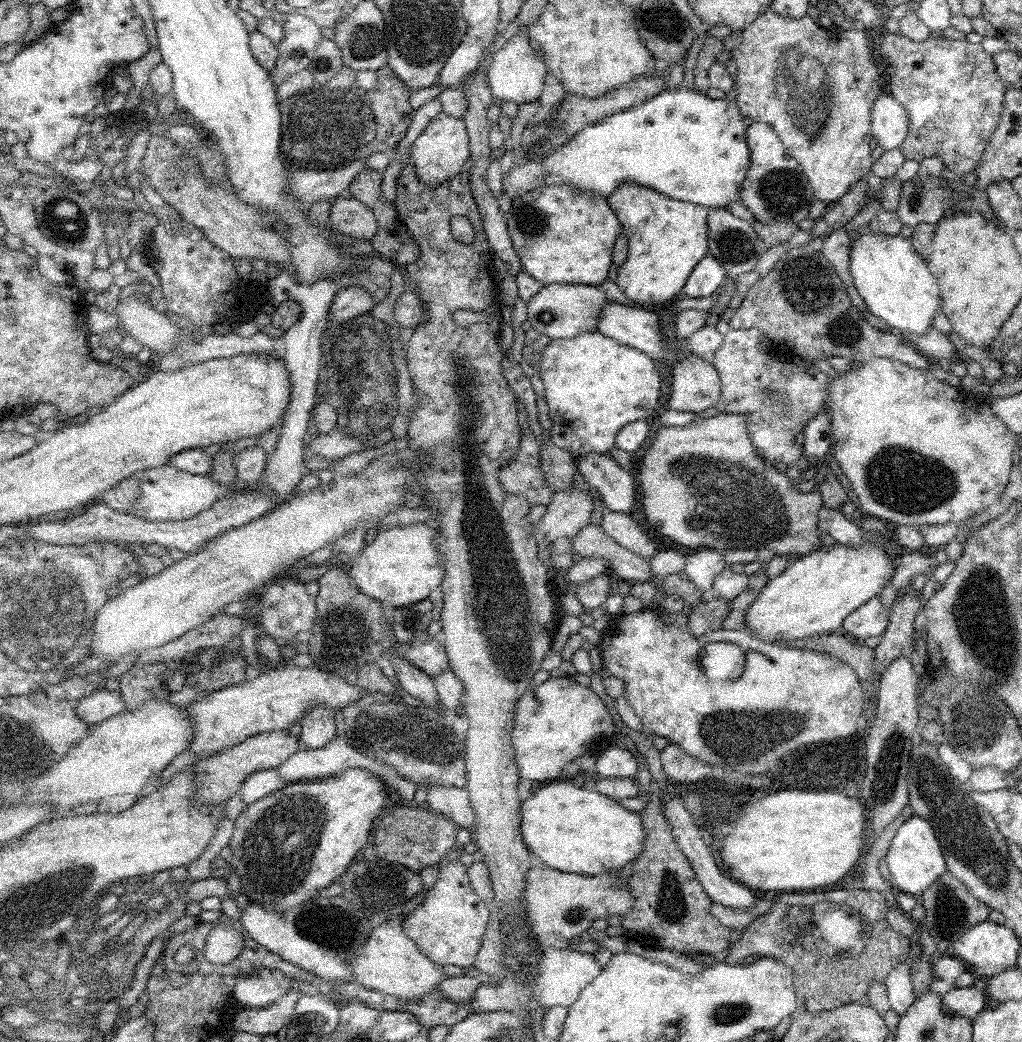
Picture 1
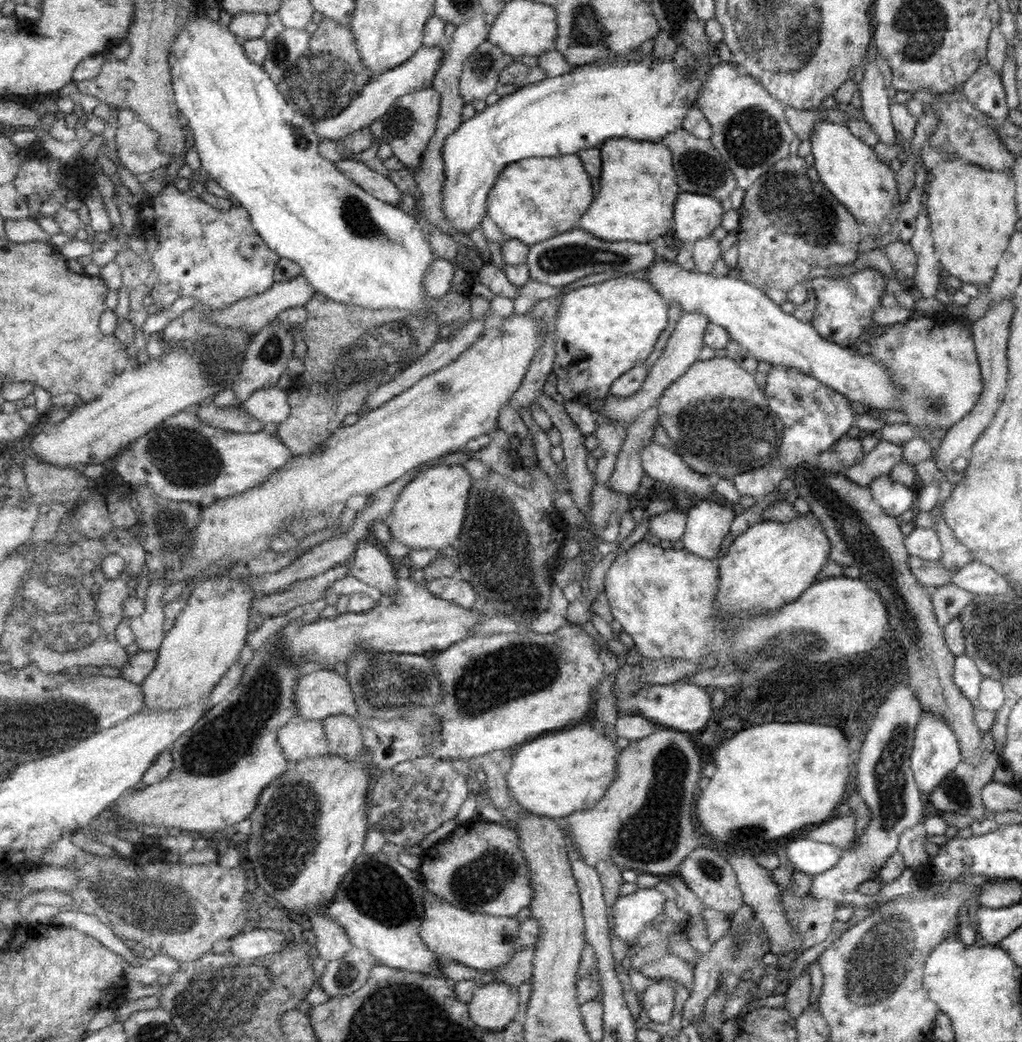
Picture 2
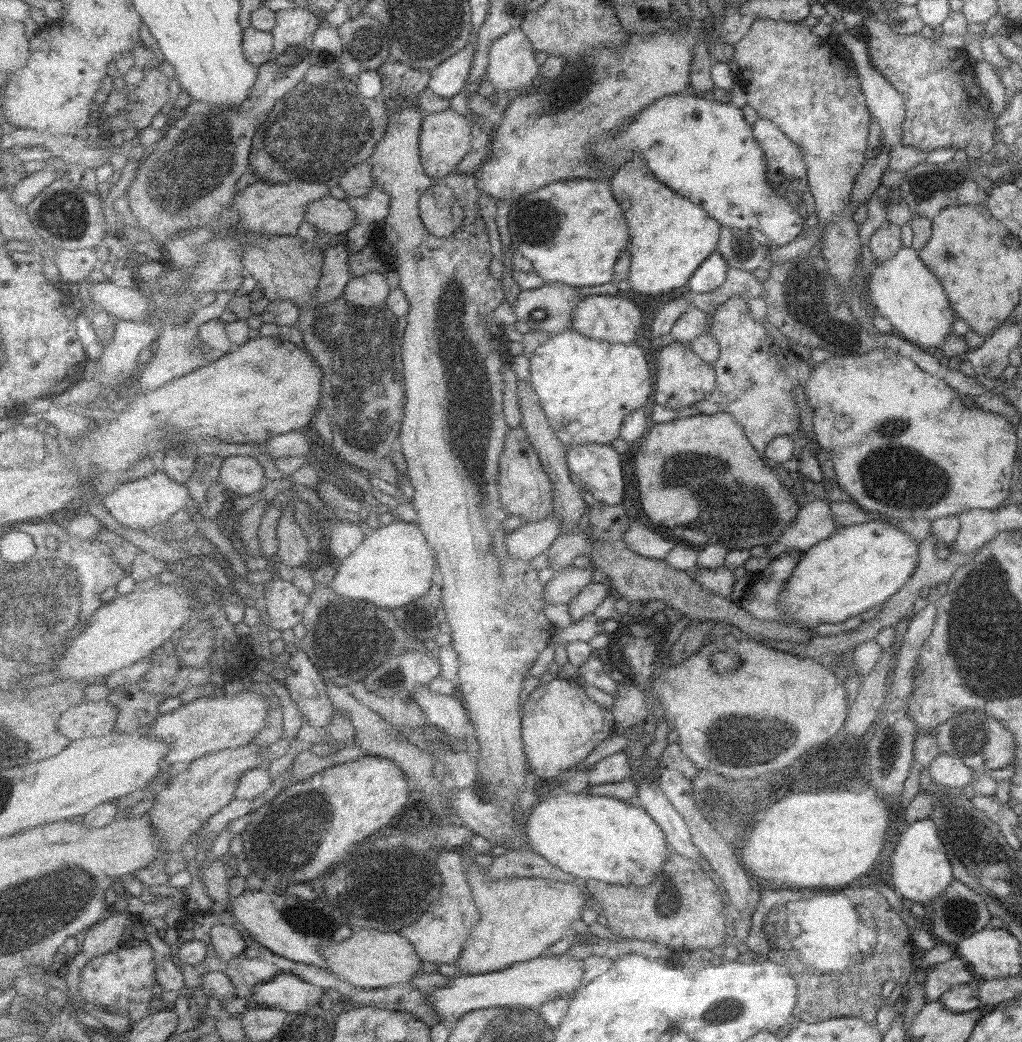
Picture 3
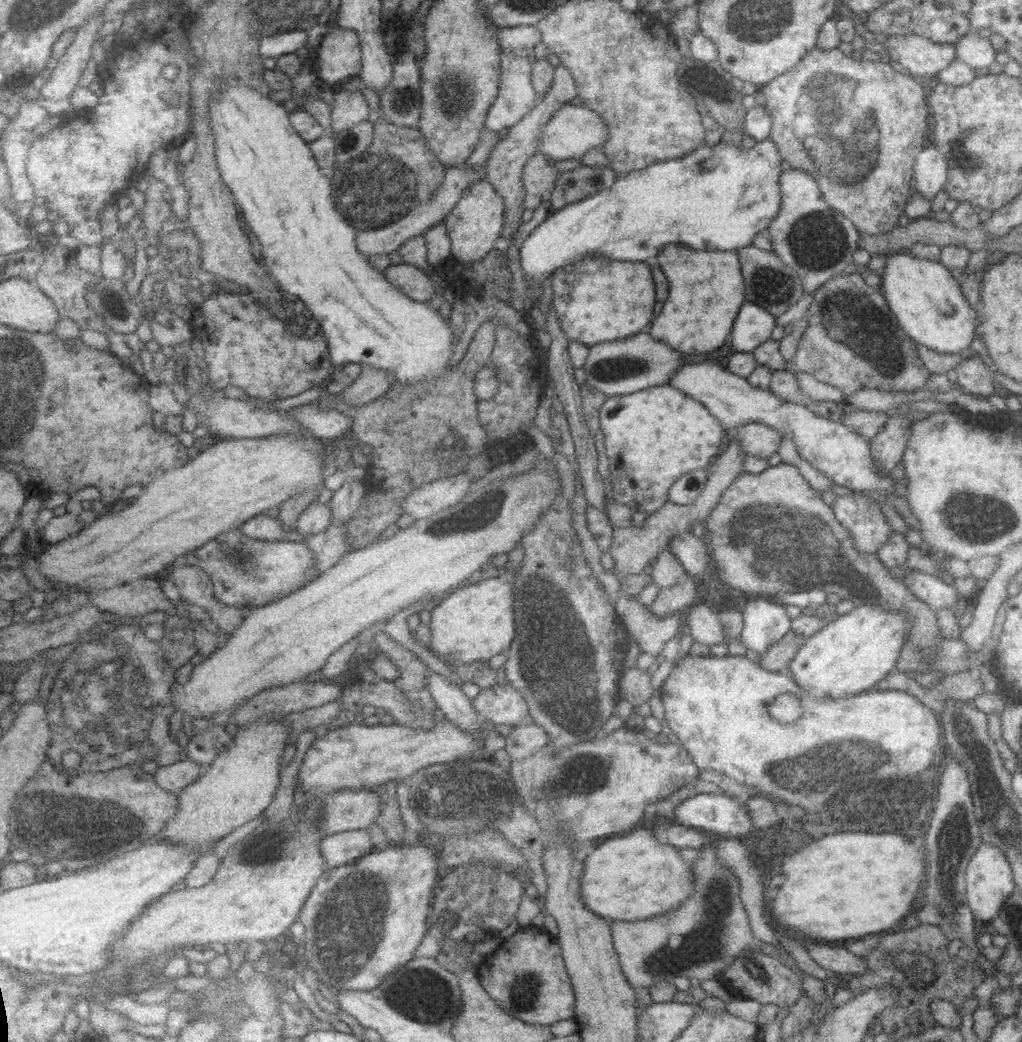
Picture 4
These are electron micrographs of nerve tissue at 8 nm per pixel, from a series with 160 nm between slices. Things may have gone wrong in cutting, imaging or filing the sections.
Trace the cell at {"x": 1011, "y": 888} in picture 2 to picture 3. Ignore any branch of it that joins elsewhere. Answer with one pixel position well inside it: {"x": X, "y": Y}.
{"x": 940, "y": 978}

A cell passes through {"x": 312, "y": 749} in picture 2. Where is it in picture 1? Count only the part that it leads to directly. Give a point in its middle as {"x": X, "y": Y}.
{"x": 261, "y": 785}

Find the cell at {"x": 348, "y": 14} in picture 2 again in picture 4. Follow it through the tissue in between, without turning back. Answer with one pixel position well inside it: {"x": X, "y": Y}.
{"x": 361, "y": 11}

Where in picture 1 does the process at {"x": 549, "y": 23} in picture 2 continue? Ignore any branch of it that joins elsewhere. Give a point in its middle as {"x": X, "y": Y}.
{"x": 516, "y": 74}

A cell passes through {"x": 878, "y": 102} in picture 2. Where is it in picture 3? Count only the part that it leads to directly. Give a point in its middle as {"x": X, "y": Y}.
{"x": 883, "y": 100}

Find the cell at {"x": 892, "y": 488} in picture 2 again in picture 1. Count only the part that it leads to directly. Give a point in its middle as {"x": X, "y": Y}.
{"x": 831, "y": 522}

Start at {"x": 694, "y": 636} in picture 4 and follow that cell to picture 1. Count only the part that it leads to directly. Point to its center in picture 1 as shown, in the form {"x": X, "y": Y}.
{"x": 593, "y": 542}

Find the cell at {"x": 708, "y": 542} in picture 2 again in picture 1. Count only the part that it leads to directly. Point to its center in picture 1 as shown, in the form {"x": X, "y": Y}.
{"x": 701, "y": 567}

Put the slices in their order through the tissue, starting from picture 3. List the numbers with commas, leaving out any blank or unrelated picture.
3, 1, 4, 2

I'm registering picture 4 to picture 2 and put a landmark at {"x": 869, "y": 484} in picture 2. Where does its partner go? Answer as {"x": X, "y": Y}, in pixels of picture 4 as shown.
{"x": 924, "y": 595}

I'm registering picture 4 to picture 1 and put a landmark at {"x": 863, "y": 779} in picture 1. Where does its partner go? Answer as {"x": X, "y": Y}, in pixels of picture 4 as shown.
{"x": 935, "y": 817}

